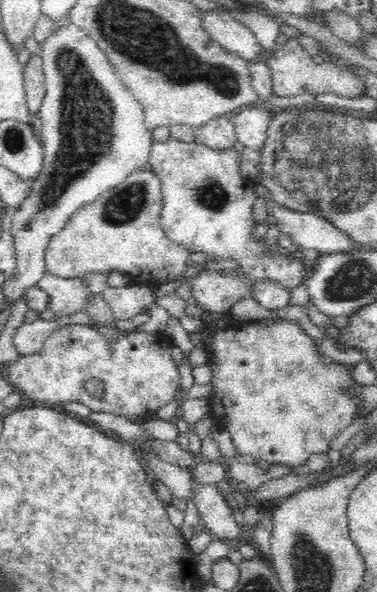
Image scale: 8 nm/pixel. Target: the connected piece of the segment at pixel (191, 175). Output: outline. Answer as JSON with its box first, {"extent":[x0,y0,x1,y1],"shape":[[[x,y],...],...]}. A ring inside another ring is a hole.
{"extent":[147,137,305,289],"shape":[[[169,137],[164,143],[153,142],[147,166],[151,167],[153,172],[155,172],[155,174],[161,178],[161,192],[163,192],[161,226],[165,230],[165,233],[169,239],[187,248],[193,253],[197,253],[197,251],[203,251],[209,260],[229,258],[235,259],[235,261],[240,264],[240,269],[242,269],[244,276],[248,277],[248,279],[251,279],[253,282],[256,282],[257,280],[263,281],[263,279],[272,279],[275,283],[284,285],[284,287],[287,289],[295,289],[297,288],[297,285],[299,285],[299,283],[301,283],[301,281],[304,279],[305,273],[303,271],[303,260],[292,258],[289,253],[285,253],[278,245],[276,249],[273,249],[273,247],[267,247],[267,245],[265,245],[263,242],[263,239],[255,239],[255,237],[253,237],[251,234],[256,226],[253,218],[253,204],[255,203],[255,192],[253,191],[255,191],[255,183],[253,183],[253,185],[249,185],[249,183],[247,183],[247,177],[243,176],[241,172],[239,172],[239,162],[241,159],[241,153],[237,147],[229,150],[215,150],[205,146],[204,144],[189,144],[183,141],[172,139],[171,137]]]}

